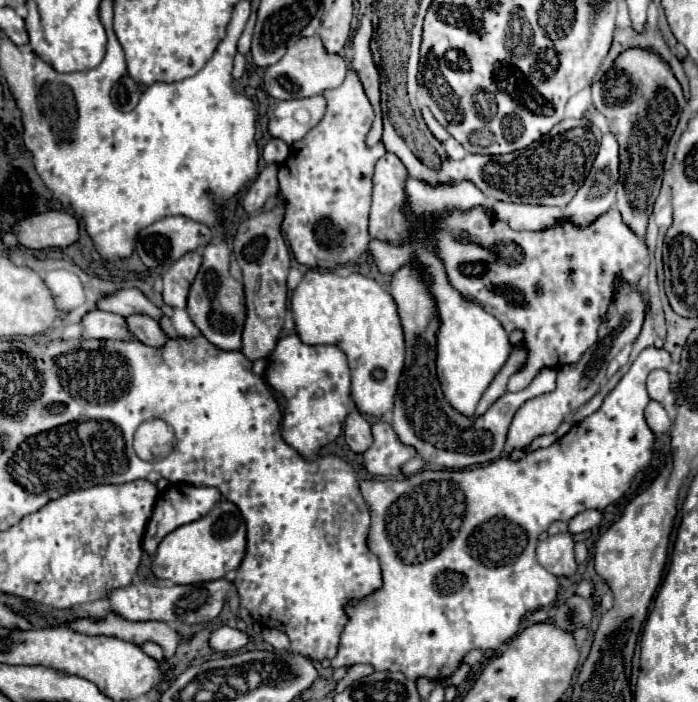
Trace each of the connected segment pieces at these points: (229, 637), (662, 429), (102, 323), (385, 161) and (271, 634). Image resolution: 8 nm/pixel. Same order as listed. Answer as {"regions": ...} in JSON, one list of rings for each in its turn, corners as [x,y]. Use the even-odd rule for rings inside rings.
{"regions":[[[[227,625],[215,629],[215,631],[211,633],[211,639],[209,639],[211,647],[213,647],[215,651],[219,651],[219,653],[239,651],[239,649],[243,649],[243,647],[247,645],[247,641],[249,641],[249,635],[247,635],[245,631],[231,629],[231,627],[227,627]]],[[[651,401],[645,409],[645,419],[647,419],[647,425],[651,427],[653,433],[667,433],[671,429],[671,419],[667,415],[667,411],[663,409],[661,403],[657,401]]],[[[91,311],[81,321],[83,335],[87,339],[99,339],[99,341],[129,341],[133,339],[131,331],[127,329],[127,321],[121,315],[109,313],[109,311]]],[[[387,153],[379,163],[375,165],[373,175],[373,205],[371,205],[371,217],[369,217],[369,233],[373,239],[381,241],[401,241],[409,233],[409,221],[403,215],[405,209],[405,185],[407,181],[407,169],[403,167],[401,159],[393,153]]],[[[265,629],[263,631],[263,641],[273,645],[273,647],[277,647],[277,651],[287,651],[289,649],[289,639],[279,629]]]]}

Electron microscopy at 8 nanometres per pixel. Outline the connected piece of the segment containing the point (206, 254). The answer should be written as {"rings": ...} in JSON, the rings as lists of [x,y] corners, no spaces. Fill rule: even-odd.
{"rings":[[[215,241],[203,249],[203,263],[191,285],[187,309],[193,323],[211,343],[215,343],[215,347],[223,351],[241,349],[241,333],[247,317],[245,295],[243,295],[243,285],[229,273],[229,249],[225,241]]]}

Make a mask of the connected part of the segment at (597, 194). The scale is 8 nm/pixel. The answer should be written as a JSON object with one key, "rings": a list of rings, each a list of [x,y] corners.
{"rings":[[[605,133],[599,153],[597,153],[597,159],[593,163],[593,169],[589,171],[583,187],[577,191],[573,201],[563,209],[565,219],[569,219],[577,227],[591,225],[599,215],[603,215],[609,207],[613,207],[617,183],[619,183],[619,143],[611,133]]]}

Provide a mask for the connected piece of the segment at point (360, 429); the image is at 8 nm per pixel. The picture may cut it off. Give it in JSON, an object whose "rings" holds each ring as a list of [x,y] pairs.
{"rings":[[[355,407],[351,409],[351,413],[345,419],[345,439],[347,439],[347,445],[355,453],[363,453],[373,443],[371,425]]]}

